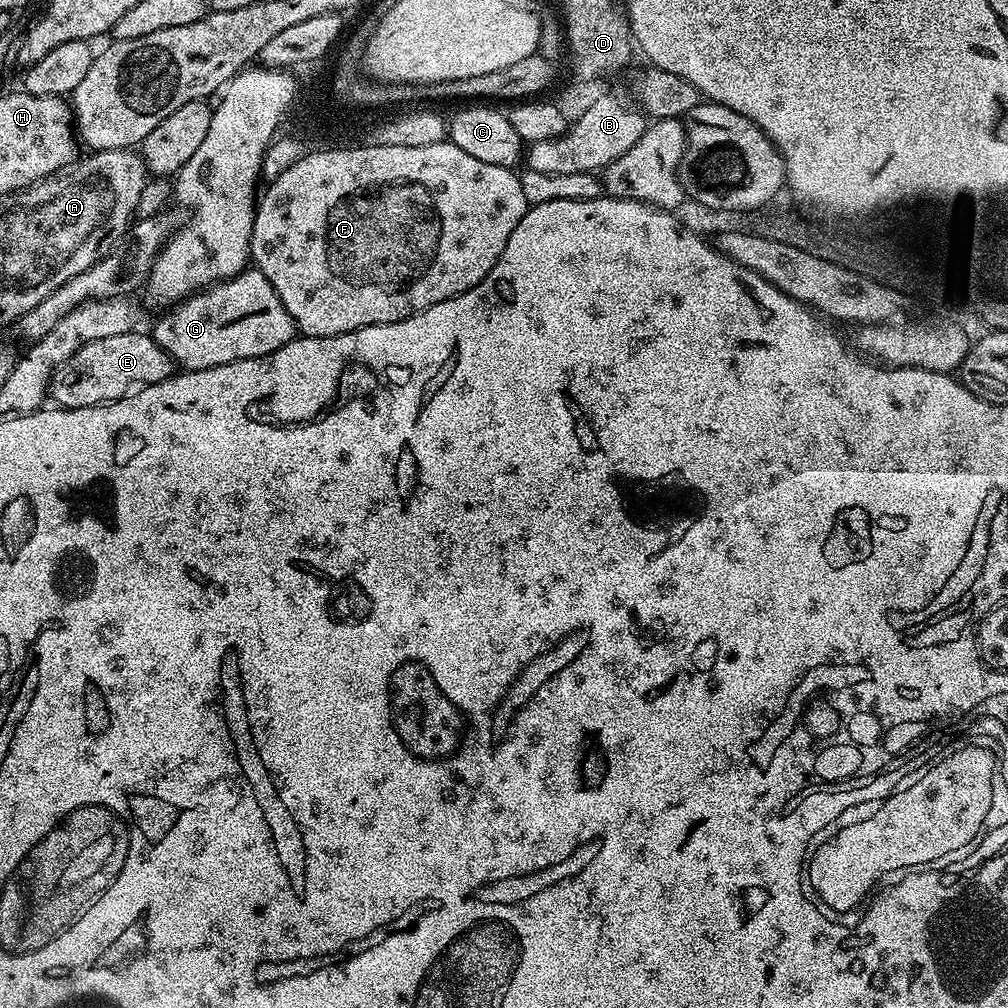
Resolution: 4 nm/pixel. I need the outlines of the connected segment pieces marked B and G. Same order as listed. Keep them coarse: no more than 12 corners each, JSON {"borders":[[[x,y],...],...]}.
{"borders":[[[598,97],[563,136],[531,145],[542,174],[595,173],[642,138],[646,116]],[[255,266],[150,328],[181,369],[258,358],[297,339]]]}

